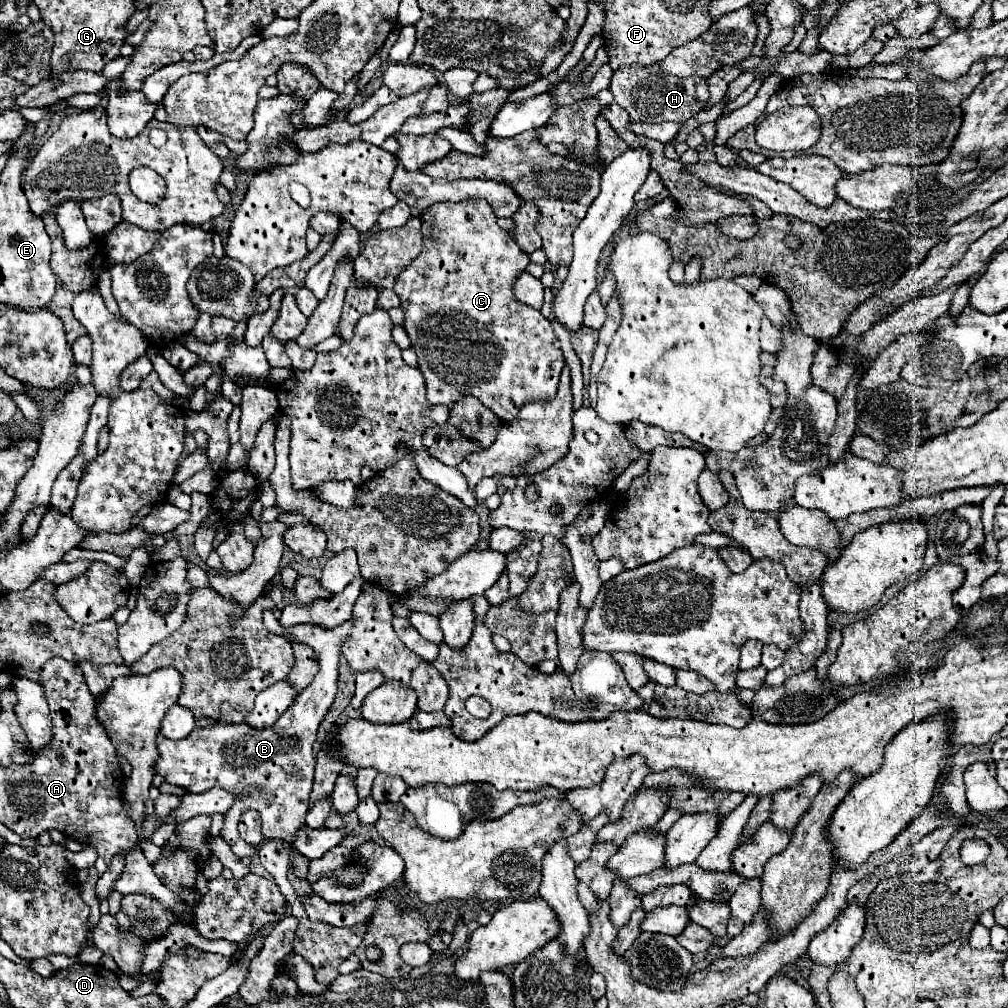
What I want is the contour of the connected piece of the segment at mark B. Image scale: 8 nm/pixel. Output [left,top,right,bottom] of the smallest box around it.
[154,611,354,857]

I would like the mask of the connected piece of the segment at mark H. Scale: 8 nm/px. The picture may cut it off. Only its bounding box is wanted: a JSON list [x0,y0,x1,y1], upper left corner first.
[610,63,710,123]

